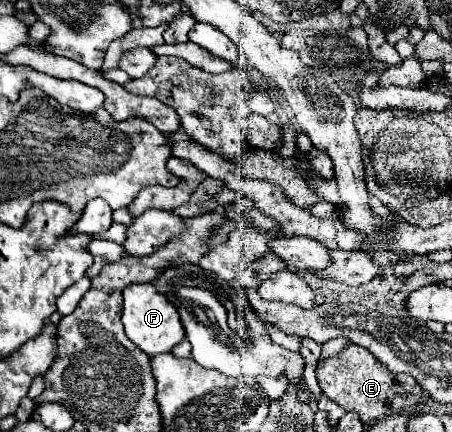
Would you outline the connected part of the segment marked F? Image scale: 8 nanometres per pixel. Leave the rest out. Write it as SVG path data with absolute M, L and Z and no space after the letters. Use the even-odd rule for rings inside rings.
M150 283L130 285L130 287L124 289L122 325L126 329L128 339L134 341L136 345L140 345L140 349L146 351L150 357L156 357L156 355L162 355L162 353L170 353L184 339L184 327L180 323L178 311Z

